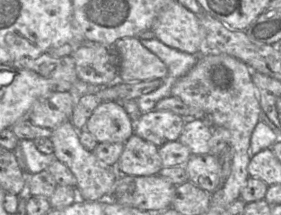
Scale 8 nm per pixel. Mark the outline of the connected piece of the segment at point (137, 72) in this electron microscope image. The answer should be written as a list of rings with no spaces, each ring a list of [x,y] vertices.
[[[137,37],[119,39],[113,45],[119,62],[119,79],[123,83],[164,79],[168,74],[166,65],[145,48]]]

